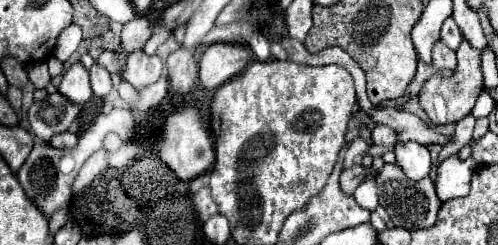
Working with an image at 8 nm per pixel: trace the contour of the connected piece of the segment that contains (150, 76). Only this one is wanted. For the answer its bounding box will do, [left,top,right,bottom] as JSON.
[124,50,162,90]

